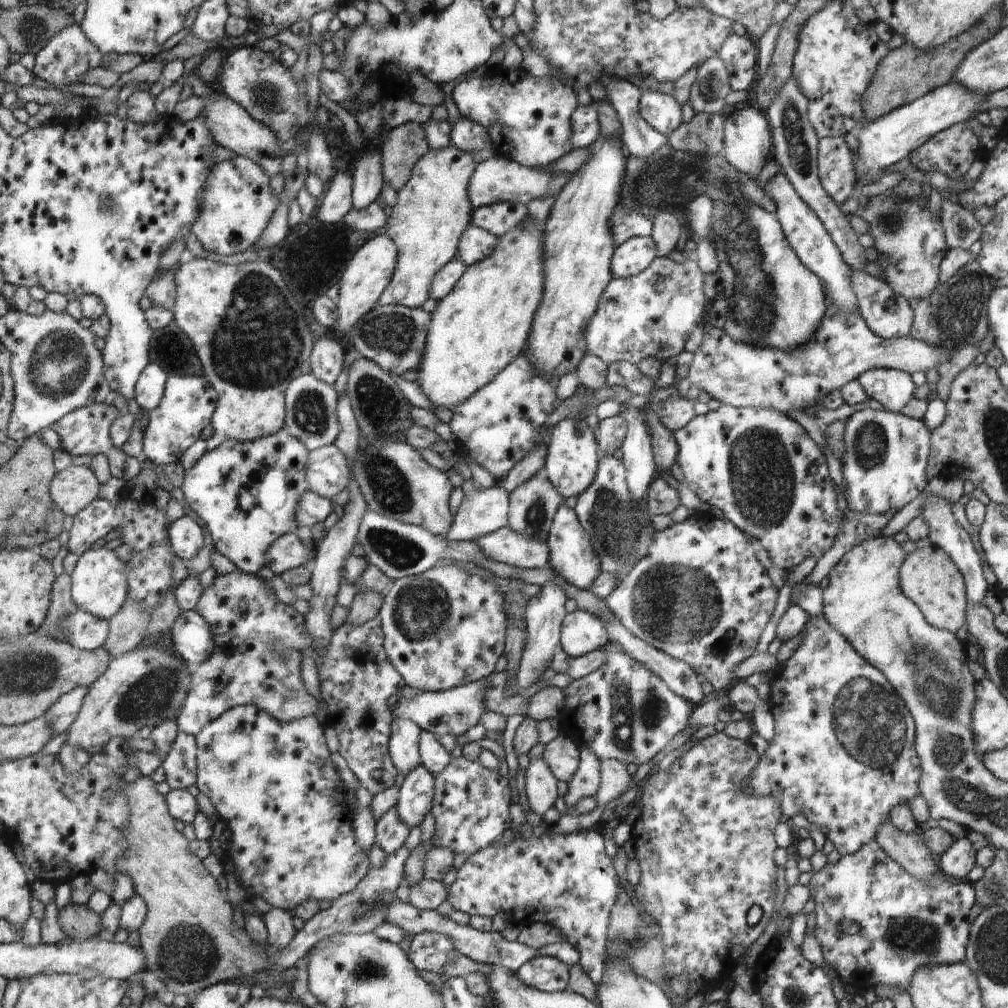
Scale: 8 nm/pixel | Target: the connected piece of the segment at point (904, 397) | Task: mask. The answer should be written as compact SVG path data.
M877 368L861 374L857 379L862 383L863 389L869 398L874 398L874 400L883 404L888 411L901 413L900 409L904 408L909 400L913 398L912 393L914 392L915 384L911 379L911 374L907 372L898 369Z

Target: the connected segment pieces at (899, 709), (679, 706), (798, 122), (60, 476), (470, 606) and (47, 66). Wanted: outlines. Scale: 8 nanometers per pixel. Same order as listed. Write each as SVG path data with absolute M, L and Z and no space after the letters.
M809 616L802 629L802 640L798 648L790 658L783 662L783 669L771 680L770 686L769 701L765 703L775 722L774 738L768 743L760 761L757 762L756 770L749 774L741 789L747 795L776 799L781 807L781 813L788 818L793 818L797 814L804 815L808 822L818 826L820 832L834 844L834 848L841 855L857 853L870 841L876 839L879 827L889 820L891 811L896 806L909 804L910 801L918 798L921 794L921 762L915 746L913 715L910 714L901 695L889 684L886 676L880 670L874 668L866 659L863 659L844 636L823 616Z
M609 647L607 661L600 668L586 677L574 679L564 690L566 709L562 711L560 718L560 732L568 738L574 738L580 750L582 747L591 748L600 762L602 759L614 759L625 765L640 766L650 762L678 732L686 728L692 708L685 698L671 691L649 667L645 667L619 647Z
M788 79L764 113L771 129L772 157L780 164L780 172L786 175L797 190L798 196L816 213L825 226L826 232L839 248L844 262L850 267L863 271L863 264L867 262L863 261L863 246L858 243L858 234L853 231L847 216L842 214L838 205L826 194L820 182L817 165L817 148L820 139L809 121L807 98L802 94L798 83L794 79Z
M70 465L58 471L49 493L66 516L74 517L97 497L101 485L92 467Z
M455 565L436 566L436 568L429 568L419 575L408 575L396 579L388 594L383 598L378 619L381 622L384 634L383 646L391 662L397 667L398 672L405 679L407 686L418 688L418 690L434 692L447 691L486 679L489 674L495 672L494 666L496 666L496 660L502 656L502 652L505 652L504 638L507 637L508 618L507 614L504 614L504 594L500 594L498 588L491 581L482 580L480 576L474 576L474 574L466 574L464 568L459 568Z
M70 24L70 26L62 28L38 52L34 71L38 78L46 80L50 87L76 84L88 69L100 66L102 55L98 47L94 46L93 42L90 42L89 37L78 24Z

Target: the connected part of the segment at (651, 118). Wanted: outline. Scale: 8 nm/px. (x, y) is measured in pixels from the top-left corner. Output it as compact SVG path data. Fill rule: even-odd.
M646 89L639 100L639 113L654 130L668 137L683 123L681 106L674 96Z

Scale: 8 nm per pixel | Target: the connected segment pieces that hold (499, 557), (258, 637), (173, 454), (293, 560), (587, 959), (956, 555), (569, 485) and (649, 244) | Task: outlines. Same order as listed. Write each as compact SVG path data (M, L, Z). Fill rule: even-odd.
M508 526L474 542L479 544L487 558L498 562L528 570L550 566L551 554L546 541L527 537Z
M240 570L217 574L214 582L203 589L194 609L210 625L215 647L213 653L200 663L198 670L191 674L192 688L175 718L180 731L196 736L210 721L216 721L236 705L257 706L281 721L312 717L318 712L317 698L304 687L300 670L304 654L313 655L313 636L307 629L305 615L294 605L279 601L271 581Z
M205 376L167 377L164 394L158 406L149 412L149 423L143 432L143 454L155 465L176 462L210 423L217 405L217 392Z
M295 532L285 534L271 545L267 553L267 566L272 567L277 575L290 568L306 566L316 558L316 544L314 540L314 545L307 547Z
M557 824L550 827L539 837L526 838L516 834L508 845L492 841L481 851L471 854L457 870L454 882L448 886L447 900L454 909L470 916L492 918L514 912L514 922L525 920L526 925L533 922L554 924L563 938L578 950L578 963L590 980L598 985L604 980L606 964L603 962L603 955L608 944L609 918L616 908L622 888L612 859L605 850L604 837L600 833L588 830L562 834L554 831L556 826Z
M928 497L921 515L929 526L929 538L936 546L942 547L946 554L956 563L958 570L964 575L965 590L968 592L968 603L983 603L984 596L988 591L988 583L982 575L982 562L972 545L968 532L954 519L951 504L938 497Z
M568 417L554 426L547 441L547 455L543 473L564 499L569 496L572 498L580 496L596 480L597 466L600 464L596 455L599 447L594 437L593 428L584 419L578 420Z
M632 237L615 247L612 258L614 279L634 277L653 264L656 244L650 237Z

